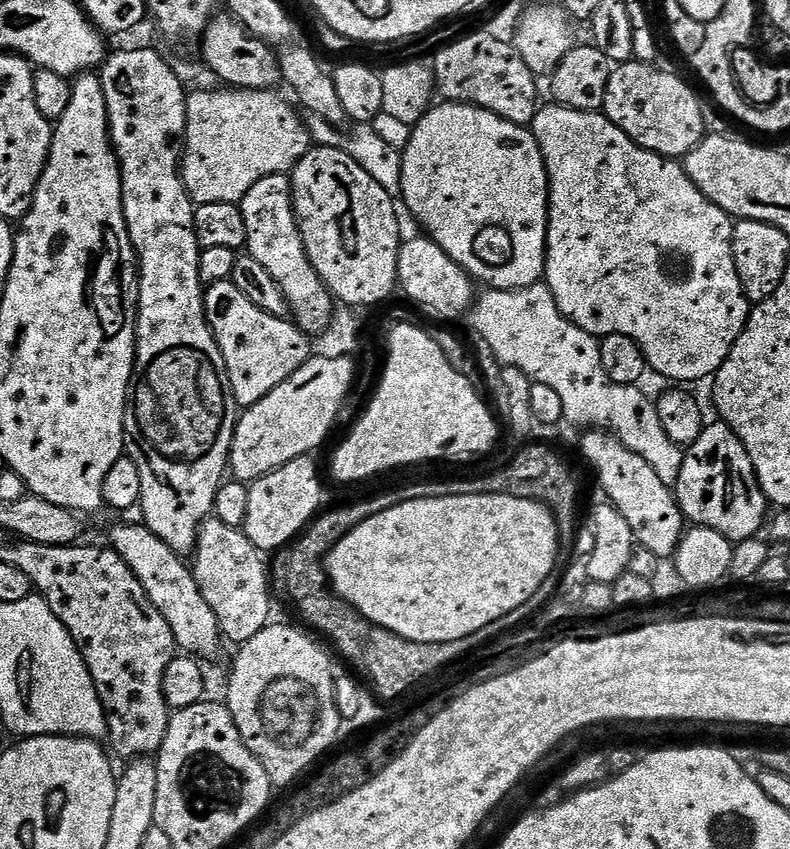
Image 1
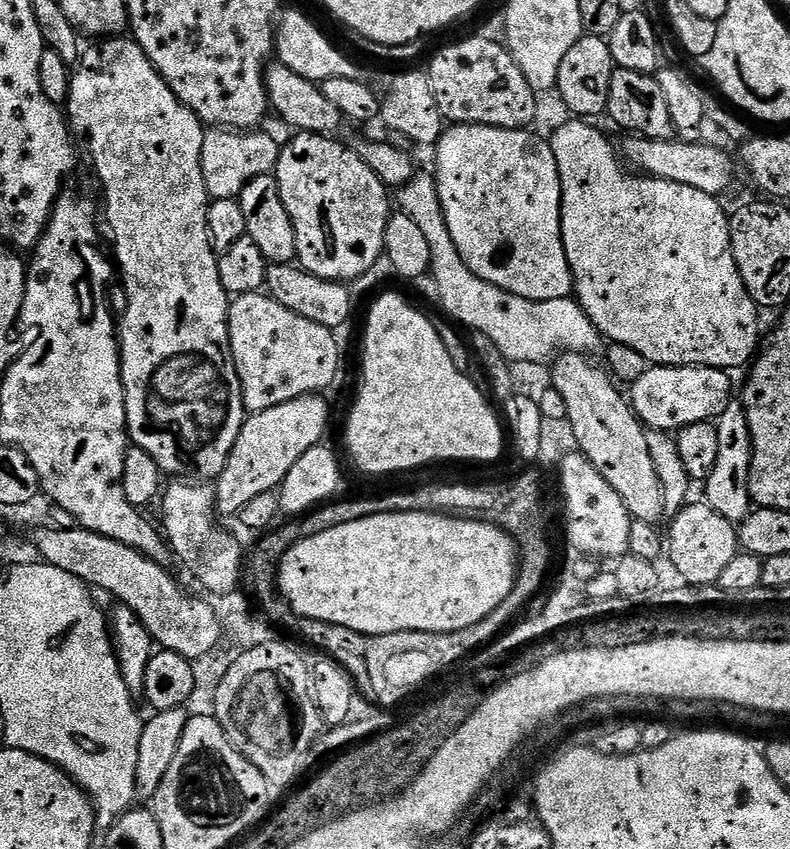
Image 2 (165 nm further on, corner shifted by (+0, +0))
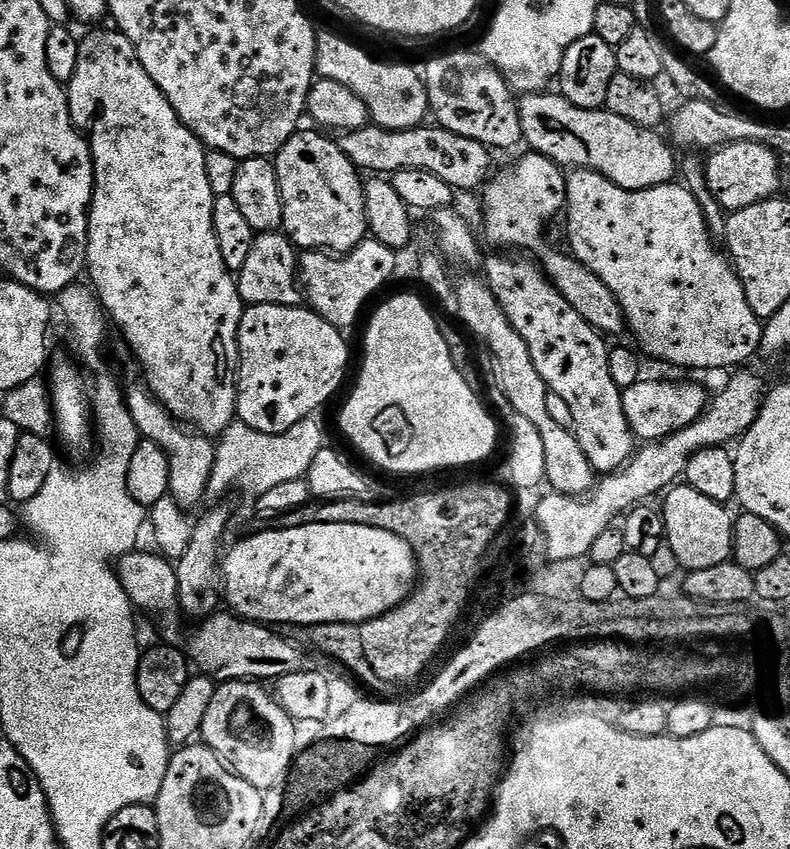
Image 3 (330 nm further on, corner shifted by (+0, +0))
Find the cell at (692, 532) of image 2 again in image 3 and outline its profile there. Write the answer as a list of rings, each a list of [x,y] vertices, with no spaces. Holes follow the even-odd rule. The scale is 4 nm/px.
[[[687,482],[677,483],[667,489],[663,500],[666,544],[669,549],[672,547],[677,562],[684,570],[707,570],[709,566],[729,563],[734,516],[727,512],[729,509],[725,505],[706,498],[706,494],[698,494],[698,490],[691,488]]]

